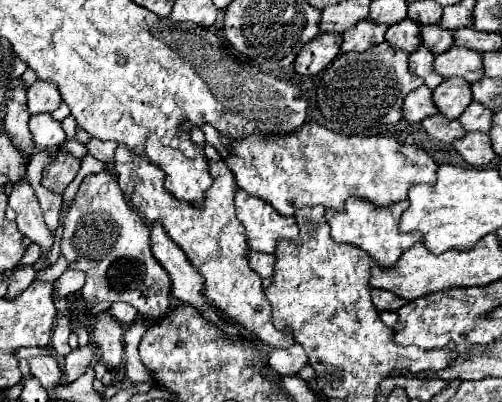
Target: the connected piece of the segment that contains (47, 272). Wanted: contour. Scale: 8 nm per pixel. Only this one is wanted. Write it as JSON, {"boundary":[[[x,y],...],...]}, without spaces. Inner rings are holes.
{"boundary":[[[60,256],[53,265],[44,270],[36,272],[36,279],[53,283],[67,270],[67,268],[67,260],[63,256]]]}

